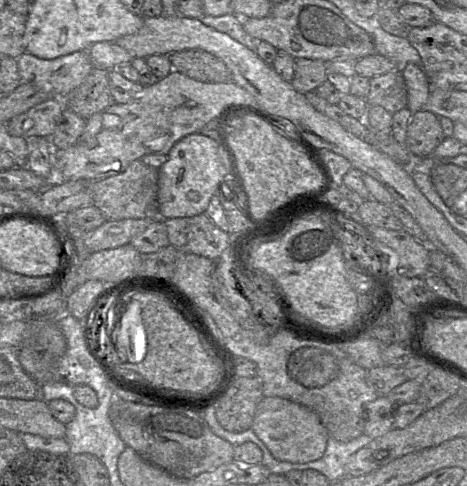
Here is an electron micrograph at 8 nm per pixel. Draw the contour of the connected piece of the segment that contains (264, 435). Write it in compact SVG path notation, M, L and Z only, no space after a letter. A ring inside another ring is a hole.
M264 397L259 402L251 429L275 459L289 463L309 463L320 459L329 437L313 410L280 397Z

